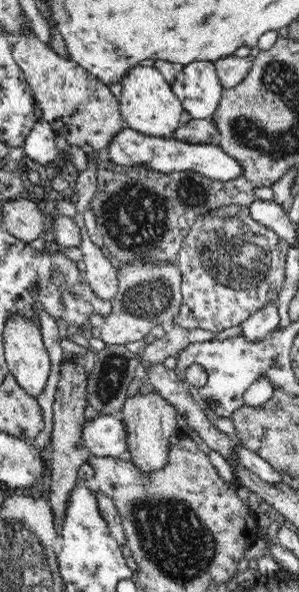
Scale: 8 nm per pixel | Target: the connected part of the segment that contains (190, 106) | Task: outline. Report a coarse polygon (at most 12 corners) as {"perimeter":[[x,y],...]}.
{"perimeter":[[211,61],[171,85],[193,119],[211,119],[224,89]]}

